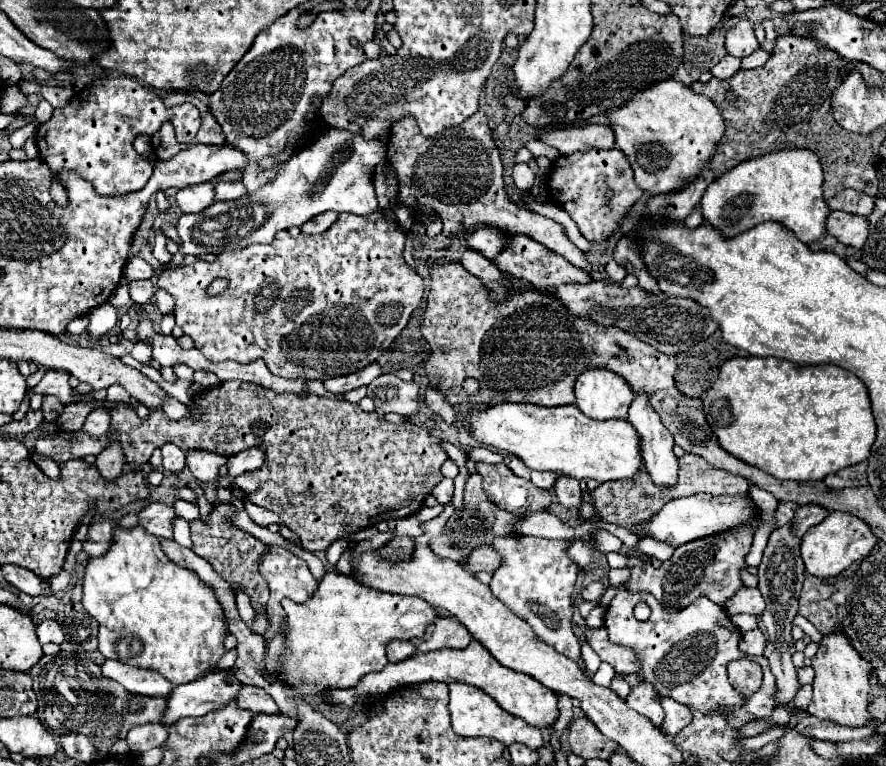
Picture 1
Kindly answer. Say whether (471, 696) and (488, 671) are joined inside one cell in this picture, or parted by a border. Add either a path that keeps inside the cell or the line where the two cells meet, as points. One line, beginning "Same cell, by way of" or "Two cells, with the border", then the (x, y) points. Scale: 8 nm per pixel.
Two cells, with the border (448, 684), (459, 682), (479, 687), (479, 689), (482, 689), (505, 709), (507, 713), (516, 715), (541, 730)

